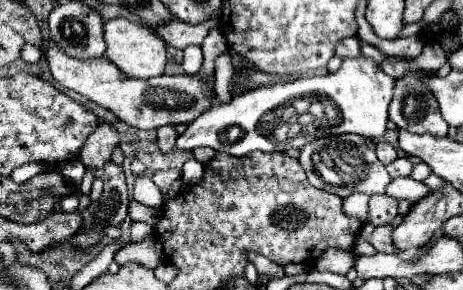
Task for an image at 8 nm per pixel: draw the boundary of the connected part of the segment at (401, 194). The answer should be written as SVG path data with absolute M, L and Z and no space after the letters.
M396 178L392 184L388 184L386 194L396 200L410 200L412 204L416 204L430 194L430 188L422 182L416 182L414 178Z

